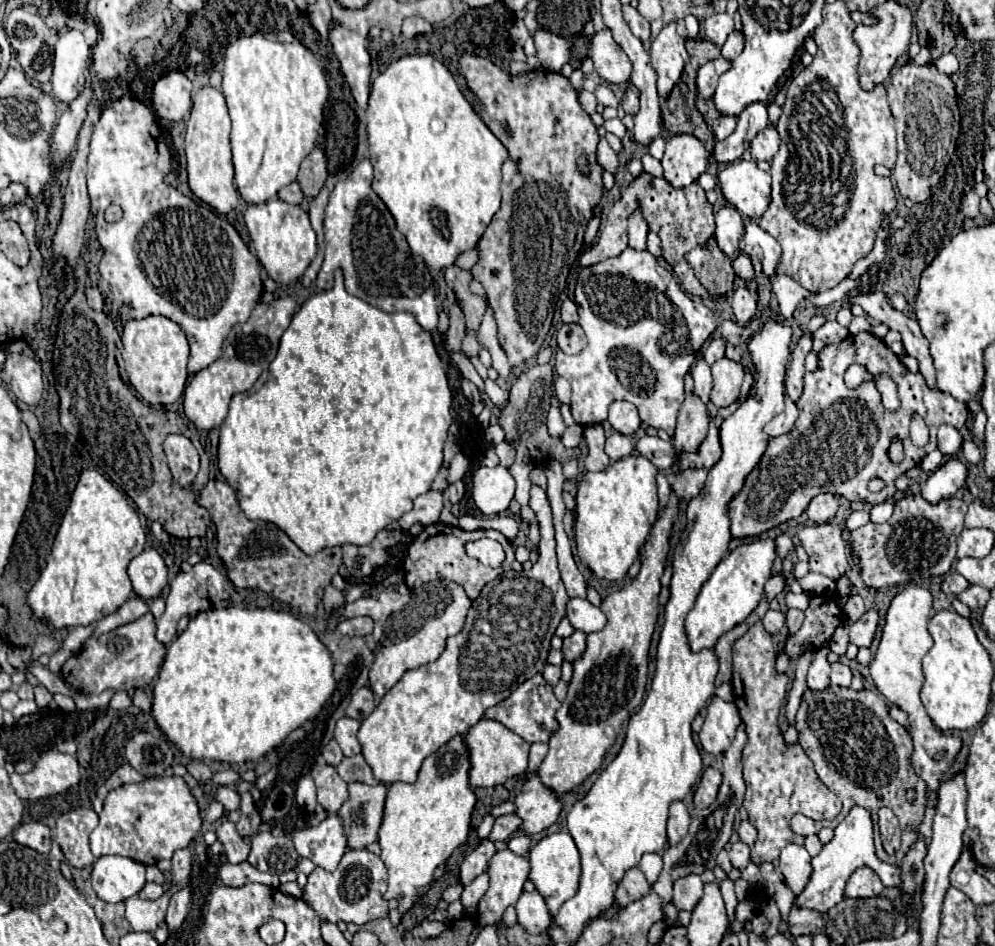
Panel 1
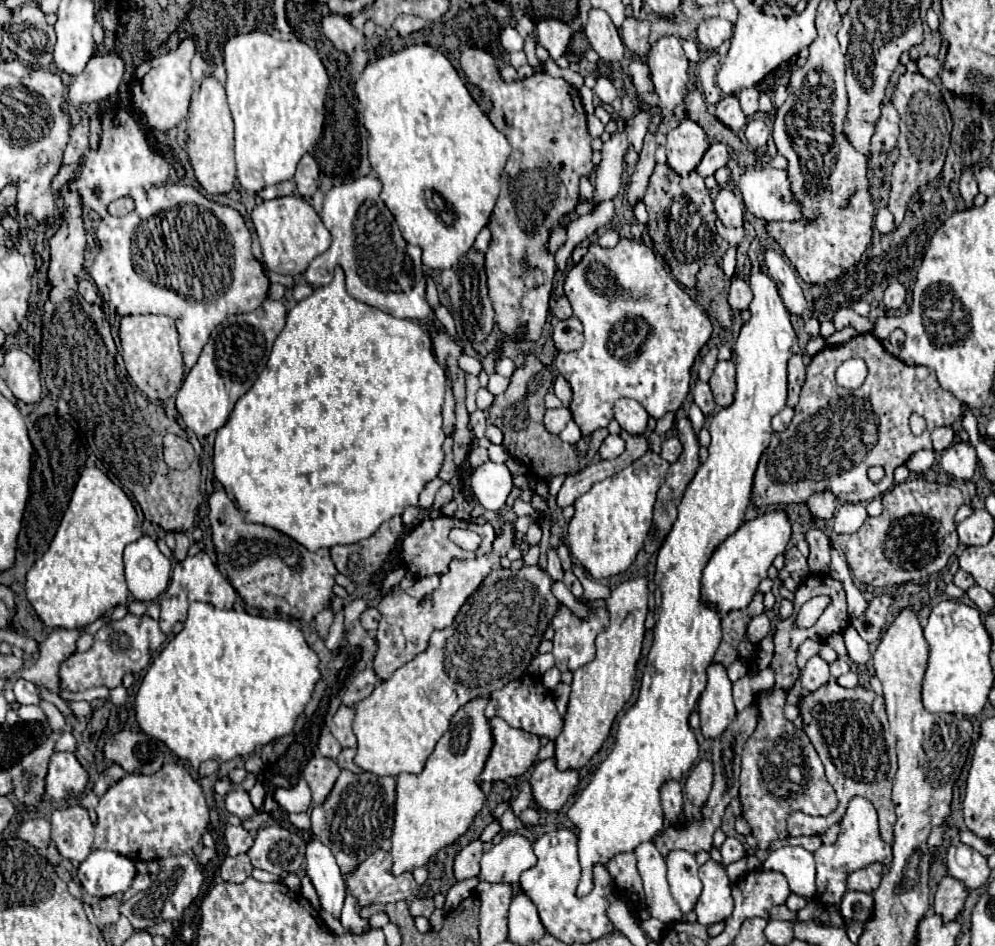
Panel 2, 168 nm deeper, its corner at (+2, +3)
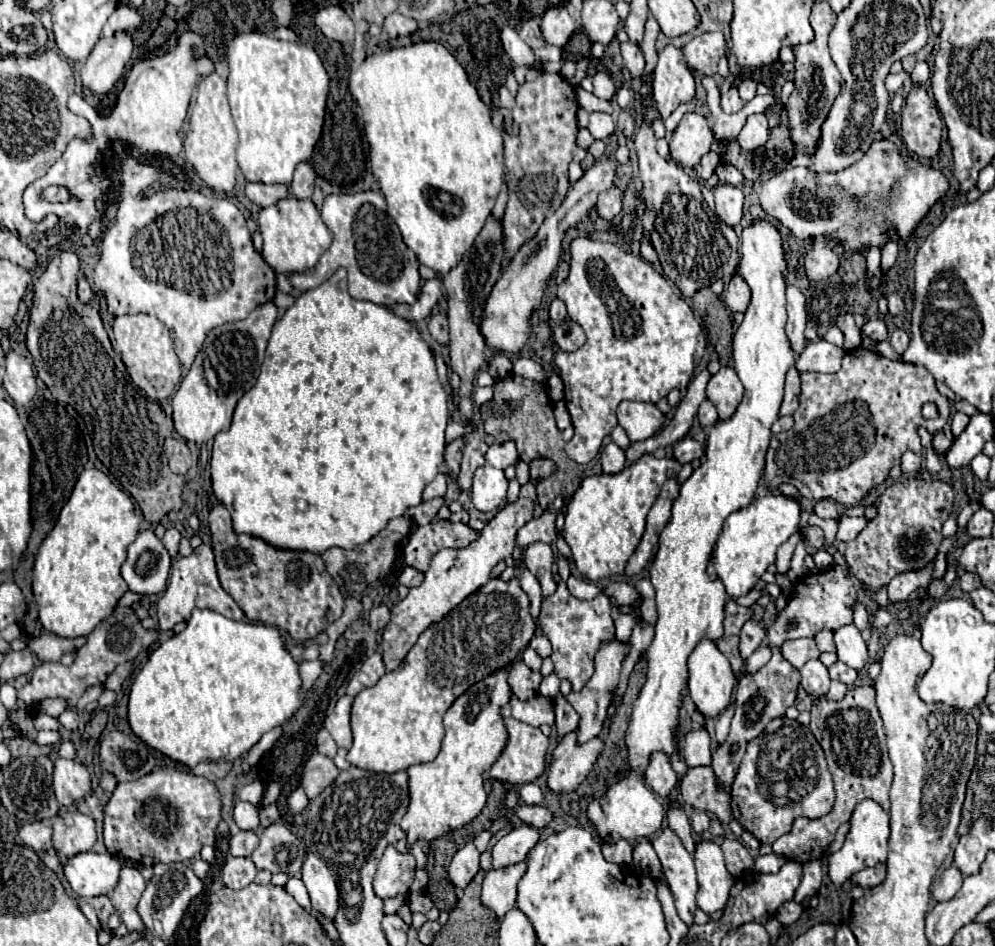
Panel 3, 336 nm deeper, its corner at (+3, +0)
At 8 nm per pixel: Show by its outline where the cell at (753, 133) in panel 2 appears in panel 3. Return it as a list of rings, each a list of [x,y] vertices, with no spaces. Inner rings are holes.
[[[763,113],[759,115],[749,115],[747,117],[747,123],[745,127],[741,129],[739,137],[737,137],[737,143],[741,145],[741,149],[745,151],[753,151],[761,145],[765,145],[769,137],[769,127],[767,127],[767,117]]]

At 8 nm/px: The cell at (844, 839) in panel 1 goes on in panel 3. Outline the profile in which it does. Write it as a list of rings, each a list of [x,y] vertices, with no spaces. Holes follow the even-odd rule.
[[[865,799],[861,801],[853,815],[851,815],[851,831],[845,839],[845,845],[833,853],[829,857],[829,877],[835,885],[845,883],[853,873],[865,869],[865,867],[873,867],[877,863],[885,863],[887,859],[887,843],[889,843],[889,813],[885,813],[885,809],[881,809],[881,805],[877,805],[873,799]]]

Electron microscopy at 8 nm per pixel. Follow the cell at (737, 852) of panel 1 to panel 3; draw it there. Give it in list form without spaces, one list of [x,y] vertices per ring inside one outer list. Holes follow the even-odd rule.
[[[723,839],[721,849],[723,849],[723,855],[725,855],[725,865],[727,865],[731,875],[741,877],[741,875],[753,871],[753,857],[749,855],[747,847],[741,841]]]

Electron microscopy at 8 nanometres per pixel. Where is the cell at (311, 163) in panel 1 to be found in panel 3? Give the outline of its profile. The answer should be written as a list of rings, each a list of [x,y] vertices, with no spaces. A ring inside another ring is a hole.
[[[299,163],[295,169],[295,177],[291,183],[291,193],[297,199],[309,199],[313,195],[313,185],[315,185],[315,171],[309,163]]]

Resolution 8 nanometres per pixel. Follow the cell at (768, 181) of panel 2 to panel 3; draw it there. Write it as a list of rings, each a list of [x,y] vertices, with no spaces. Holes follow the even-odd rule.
[[[877,139],[869,151],[851,167],[839,173],[813,173],[807,167],[787,167],[783,173],[765,181],[759,193],[763,211],[783,223],[797,239],[825,237],[837,241],[847,253],[863,253],[869,247],[883,247],[889,241],[889,231],[895,231],[897,243],[905,245],[913,235],[913,229],[927,217],[929,209],[949,191],[949,179],[933,167],[923,165],[915,157],[907,157],[893,141]]]

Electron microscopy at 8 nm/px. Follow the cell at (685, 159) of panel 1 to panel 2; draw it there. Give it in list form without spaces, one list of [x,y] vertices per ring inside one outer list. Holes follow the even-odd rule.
[[[682,120],[674,130],[670,130],[666,142],[668,152],[668,166],[686,178],[692,170],[696,170],[698,162],[702,160],[704,152],[708,150],[710,142],[706,132],[692,120]]]

